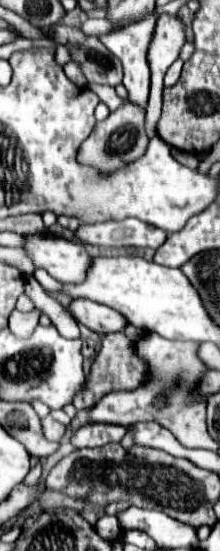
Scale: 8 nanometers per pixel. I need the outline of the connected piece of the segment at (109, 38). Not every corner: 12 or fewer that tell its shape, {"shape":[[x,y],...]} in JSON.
{"shape":[[156,18],[100,34],[124,66],[128,102],[146,108]]}

